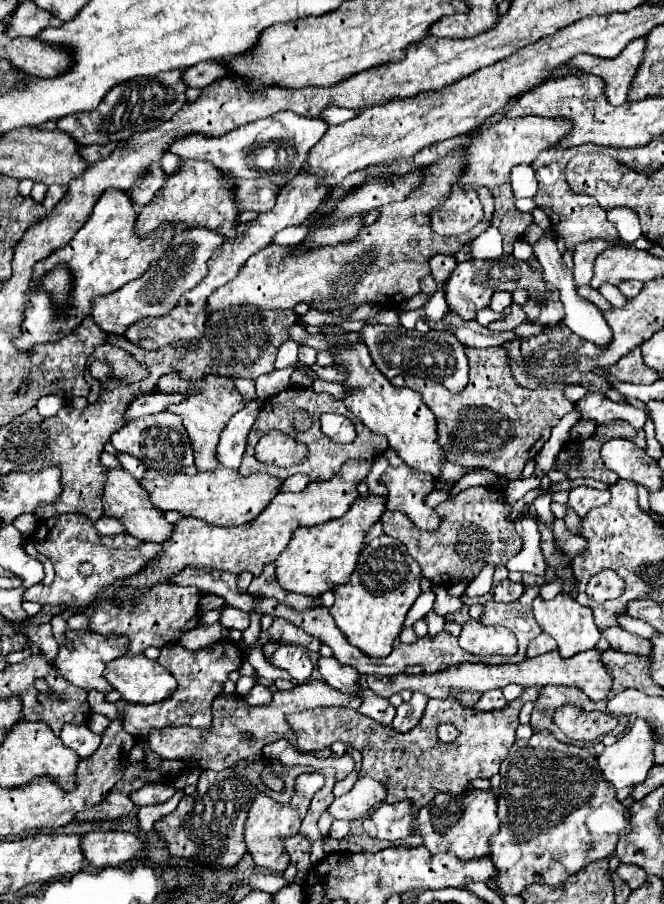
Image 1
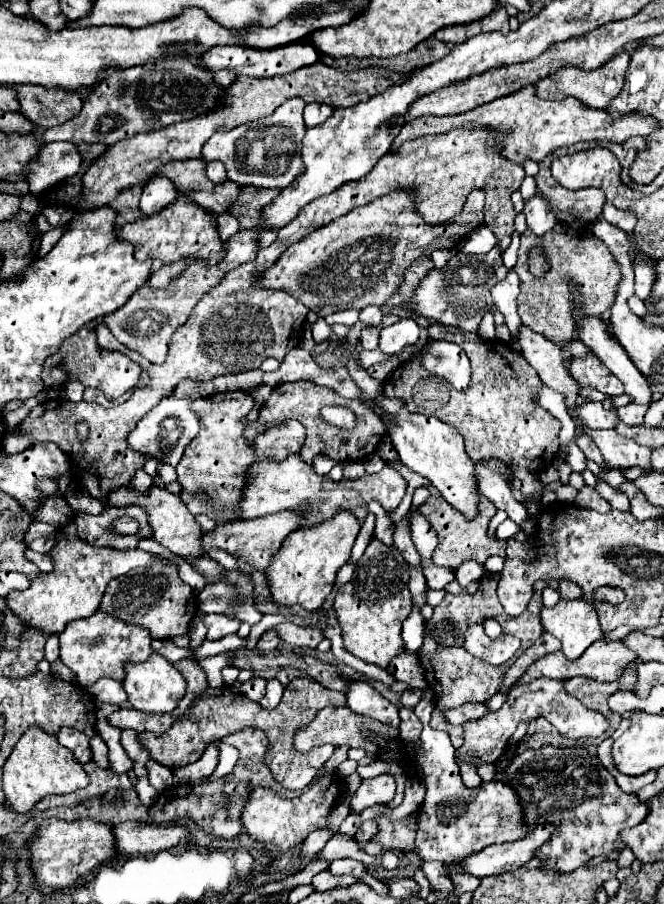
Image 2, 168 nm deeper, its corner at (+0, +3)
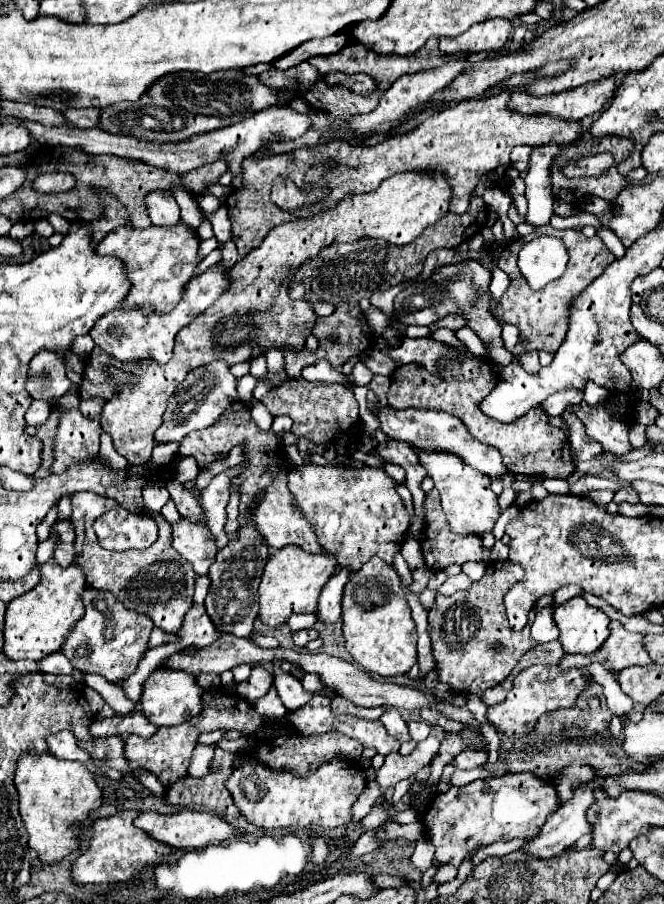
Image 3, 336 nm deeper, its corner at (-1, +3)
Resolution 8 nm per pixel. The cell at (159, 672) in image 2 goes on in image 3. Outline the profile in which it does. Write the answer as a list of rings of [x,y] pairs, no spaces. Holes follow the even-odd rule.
[[[156,669],[144,683],[144,691],[142,691],[142,699],[140,699],[142,713],[156,727],[180,725],[180,723],[188,721],[190,717],[196,717],[202,711],[202,693],[204,693],[204,689],[198,685],[198,681],[192,675],[188,675],[184,671]]]

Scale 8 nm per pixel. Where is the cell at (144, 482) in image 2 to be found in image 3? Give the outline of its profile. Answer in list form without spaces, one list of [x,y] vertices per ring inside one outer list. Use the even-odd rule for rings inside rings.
[[[150,485],[148,489],[144,489],[144,505],[152,513],[160,513],[160,509],[168,503],[168,499],[170,499],[170,493],[162,485]]]

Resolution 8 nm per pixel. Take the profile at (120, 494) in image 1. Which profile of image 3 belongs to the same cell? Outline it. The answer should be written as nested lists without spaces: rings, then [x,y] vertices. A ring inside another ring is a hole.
[[[180,519],[180,523],[174,525],[172,537],[172,547],[194,565],[198,575],[206,575],[218,553],[210,529],[206,525],[192,525],[186,519]]]

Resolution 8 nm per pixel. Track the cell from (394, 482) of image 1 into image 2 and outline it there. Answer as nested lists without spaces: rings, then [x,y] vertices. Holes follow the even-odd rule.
[[[289,455],[283,461],[263,459],[251,465],[251,469],[247,471],[247,481],[241,489],[241,499],[233,505],[233,513],[237,513],[241,519],[255,519],[255,517],[263,517],[263,515],[285,511],[285,509],[297,509],[303,501],[309,501],[311,513],[301,523],[303,527],[331,519],[339,511],[351,511],[363,523],[367,515],[367,509],[365,509],[367,501],[377,499],[385,511],[391,511],[401,503],[401,499],[405,497],[405,491],[407,491],[407,481],[401,477],[397,469],[389,465],[385,465],[379,473],[363,475],[357,481],[341,479],[335,483],[329,477],[317,475],[315,469],[307,465],[299,455]]]

